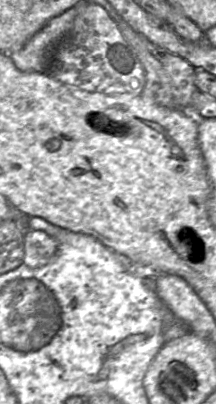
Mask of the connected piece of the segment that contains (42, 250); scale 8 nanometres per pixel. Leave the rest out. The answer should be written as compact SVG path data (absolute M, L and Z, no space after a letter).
M29 229L24 233L23 264L38 268L48 264L56 255L57 242L41 230Z

